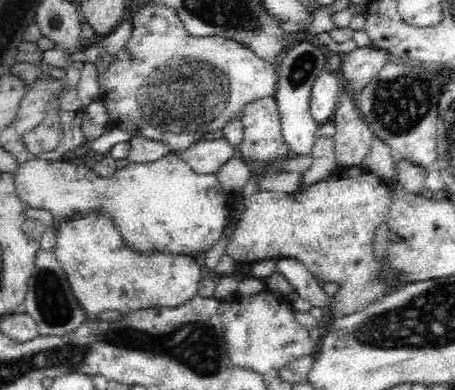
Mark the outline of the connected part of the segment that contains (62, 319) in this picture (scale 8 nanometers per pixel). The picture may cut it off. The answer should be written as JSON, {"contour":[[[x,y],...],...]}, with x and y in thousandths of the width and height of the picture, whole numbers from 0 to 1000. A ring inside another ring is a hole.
{"contour":[[[86,638],[86,649],[77,654],[77,690],[73,690],[73,710],[64,715],[64,746],[51,777],[51,803],[68,808],[81,823],[86,859],[134,859],[138,864],[165,849],[187,823],[191,803],[182,797],[174,767],[160,756],[152,710],[138,695],[116,644]]]}

